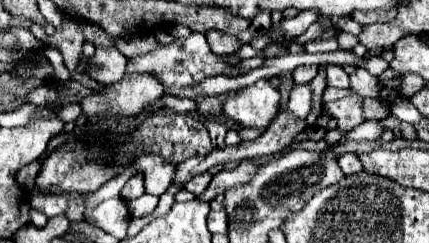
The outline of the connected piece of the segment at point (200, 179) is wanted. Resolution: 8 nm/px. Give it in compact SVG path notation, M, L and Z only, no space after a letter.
M200 173L200 175L192 177L192 181L188 181L188 183L184 185L184 189L188 189L190 193L194 193L194 195L198 197L198 195L208 187L210 179L212 179L212 175L210 175L210 173Z

